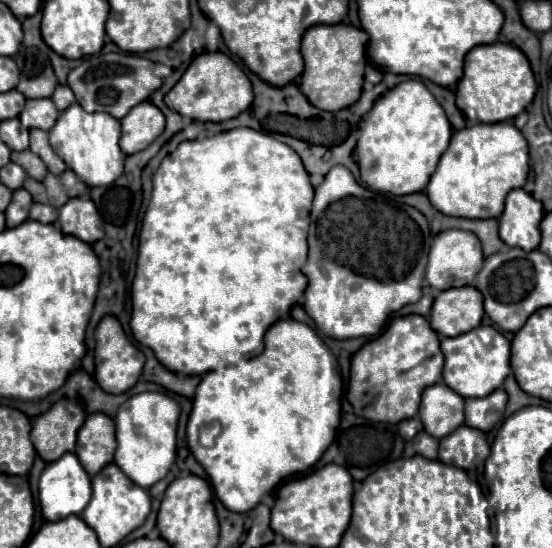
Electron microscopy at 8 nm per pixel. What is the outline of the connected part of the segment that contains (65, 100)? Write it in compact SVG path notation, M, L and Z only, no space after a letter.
M59 84L59 86L55 88L55 92L53 92L51 100L55 102L57 110L65 110L67 106L71 106L71 104L75 102L75 94L73 94L73 90L69 90L69 86Z

